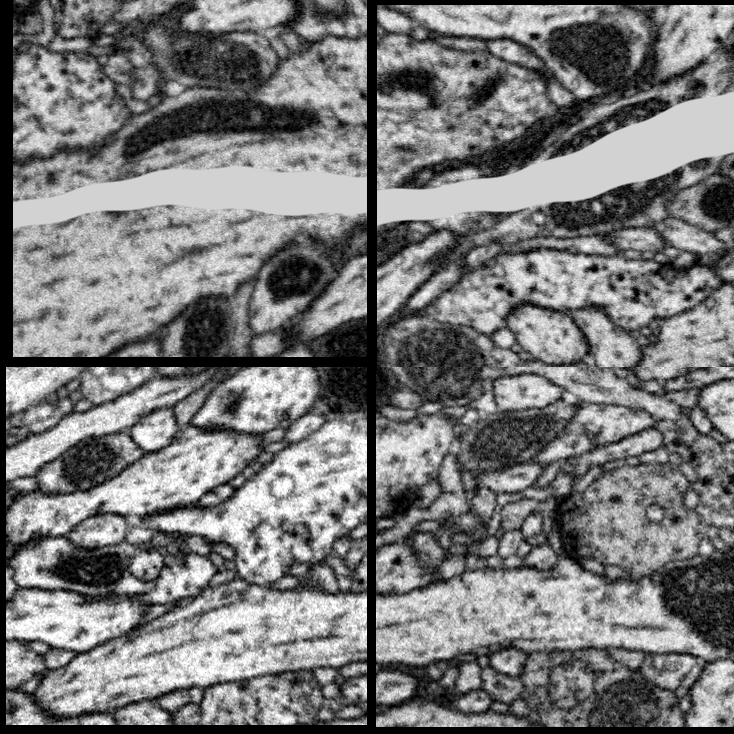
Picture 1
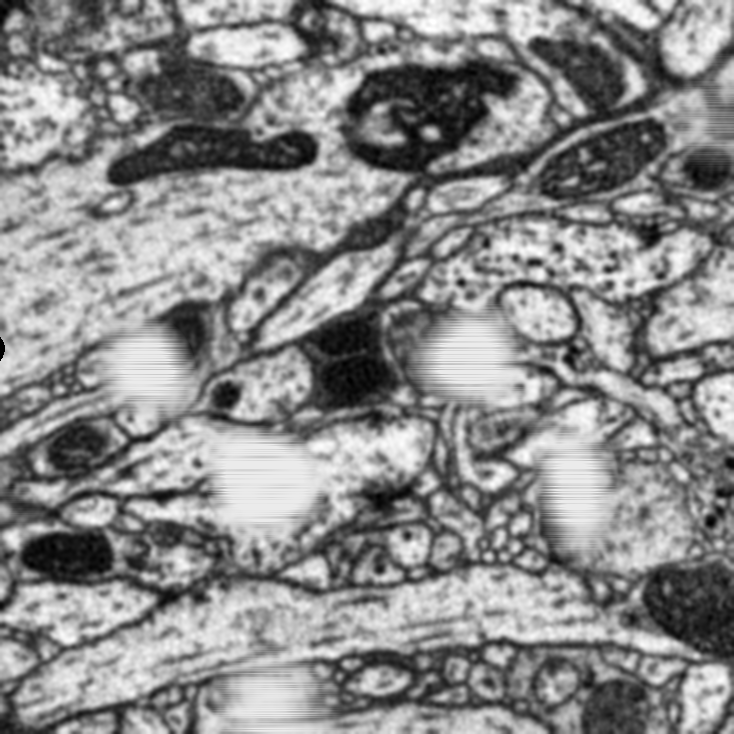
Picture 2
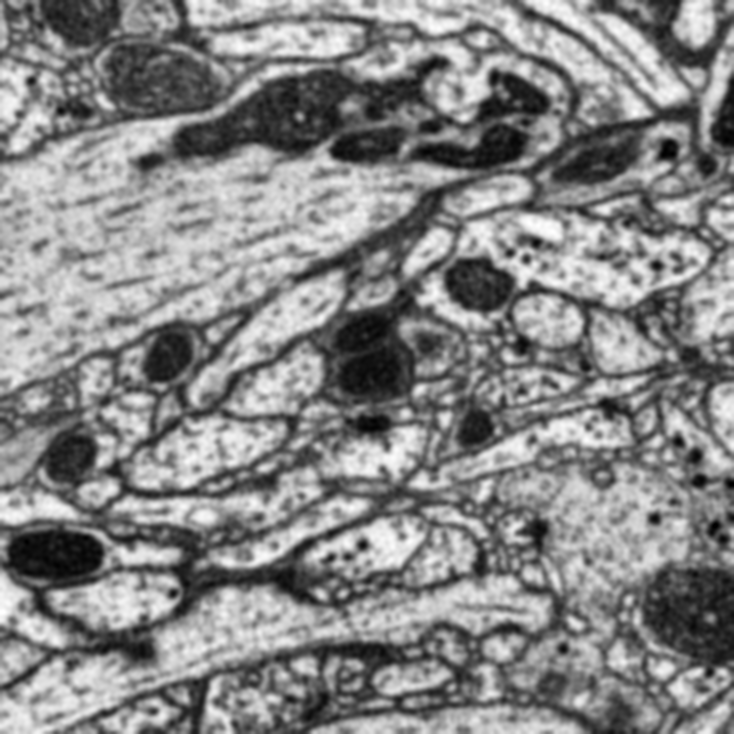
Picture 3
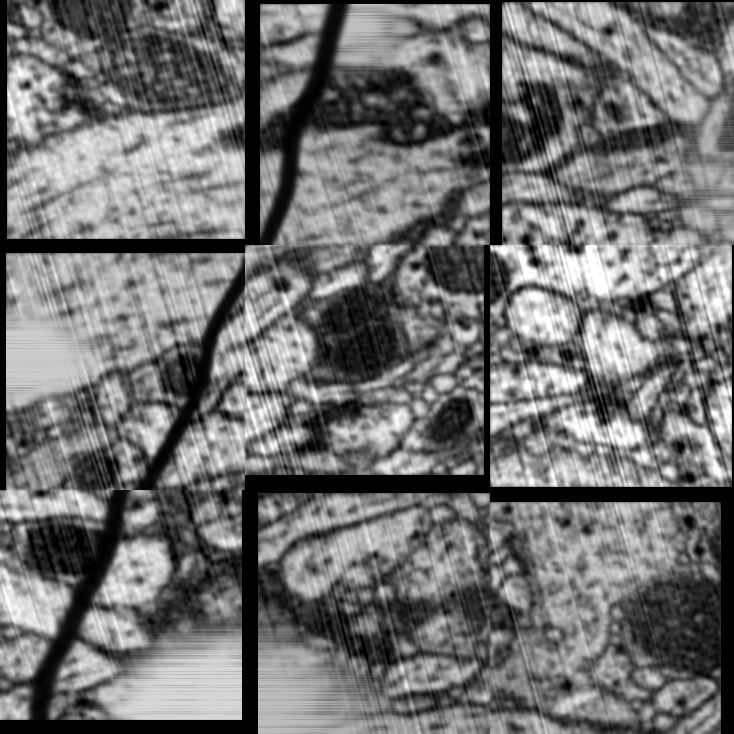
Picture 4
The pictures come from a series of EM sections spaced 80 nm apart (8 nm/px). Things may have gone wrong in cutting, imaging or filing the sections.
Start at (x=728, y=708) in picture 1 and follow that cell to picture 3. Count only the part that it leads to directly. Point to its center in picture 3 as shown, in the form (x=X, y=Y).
(x=694, y=688)

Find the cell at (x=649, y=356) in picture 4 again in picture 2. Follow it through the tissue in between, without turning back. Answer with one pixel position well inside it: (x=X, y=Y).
(x=611, y=334)

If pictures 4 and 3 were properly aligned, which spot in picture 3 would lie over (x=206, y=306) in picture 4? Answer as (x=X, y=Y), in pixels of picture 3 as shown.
(x=182, y=292)

